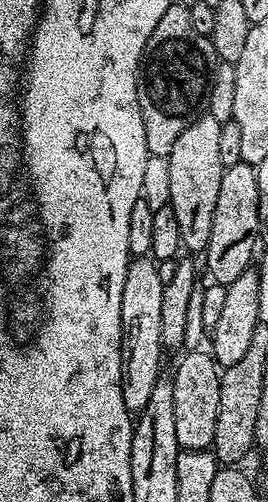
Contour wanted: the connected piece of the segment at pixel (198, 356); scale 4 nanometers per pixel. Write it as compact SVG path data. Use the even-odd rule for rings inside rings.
M203 349L188 350L173 370L173 409L176 436L182 450L208 450L215 441L217 409L220 403L220 370L214 356Z

